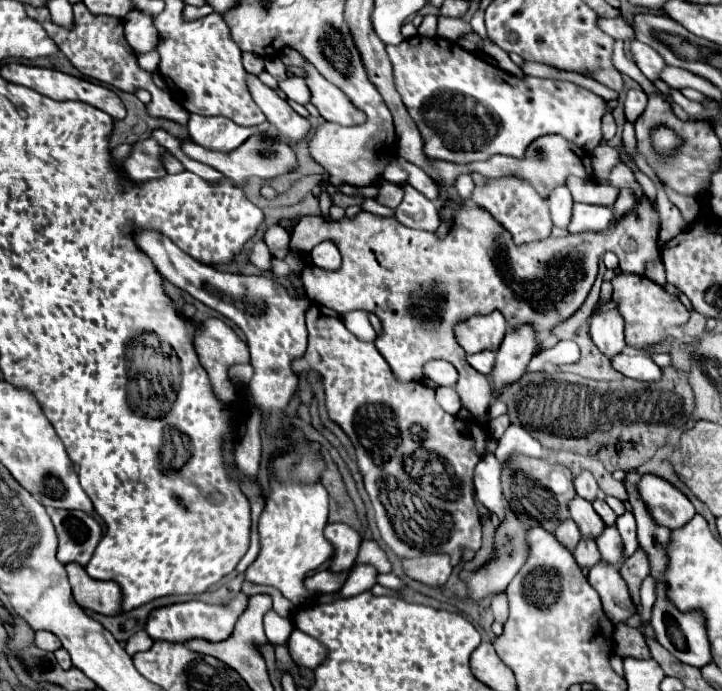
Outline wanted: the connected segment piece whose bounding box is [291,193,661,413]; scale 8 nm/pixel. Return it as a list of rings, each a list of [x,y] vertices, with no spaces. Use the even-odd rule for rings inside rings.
[[[645,193],[637,201],[635,209],[631,209],[627,215],[623,215],[617,223],[609,225],[605,231],[583,231],[567,237],[547,237],[543,241],[535,241],[531,245],[515,247],[509,233],[491,221],[483,209],[447,203],[445,209],[441,209],[443,215],[453,219],[451,233],[445,239],[439,239],[435,233],[427,231],[415,231],[407,228],[397,221],[395,217],[379,217],[373,213],[359,213],[355,219],[343,219],[343,221],[323,221],[323,217],[307,215],[301,217],[299,223],[293,227],[291,233],[291,249],[297,252],[310,252],[317,244],[331,240],[337,243],[343,265],[337,271],[327,271],[314,266],[306,266],[303,269],[303,285],[305,293],[313,303],[321,303],[335,313],[343,315],[353,309],[363,309],[369,313],[375,313],[381,319],[383,331],[375,339],[375,347],[379,353],[387,359],[391,365],[395,377],[399,381],[419,381],[421,379],[421,367],[429,359],[447,359],[455,365],[459,374],[457,393],[461,399],[461,407],[469,413],[485,413],[491,403],[491,383],[485,379],[485,375],[475,373],[471,365],[465,361],[463,349],[459,349],[455,337],[453,337],[453,325],[459,323],[465,317],[483,313],[483,311],[499,311],[507,319],[511,329],[517,329],[519,325],[531,325],[535,333],[541,331],[553,331],[561,321],[569,319],[587,299],[595,275],[597,275],[597,263],[599,257],[607,251],[613,251],[619,255],[619,265],[625,267],[625,273],[643,275],[645,265],[649,261],[657,259],[657,233],[661,227],[659,213],[657,213],[657,201],[649,199]]]

